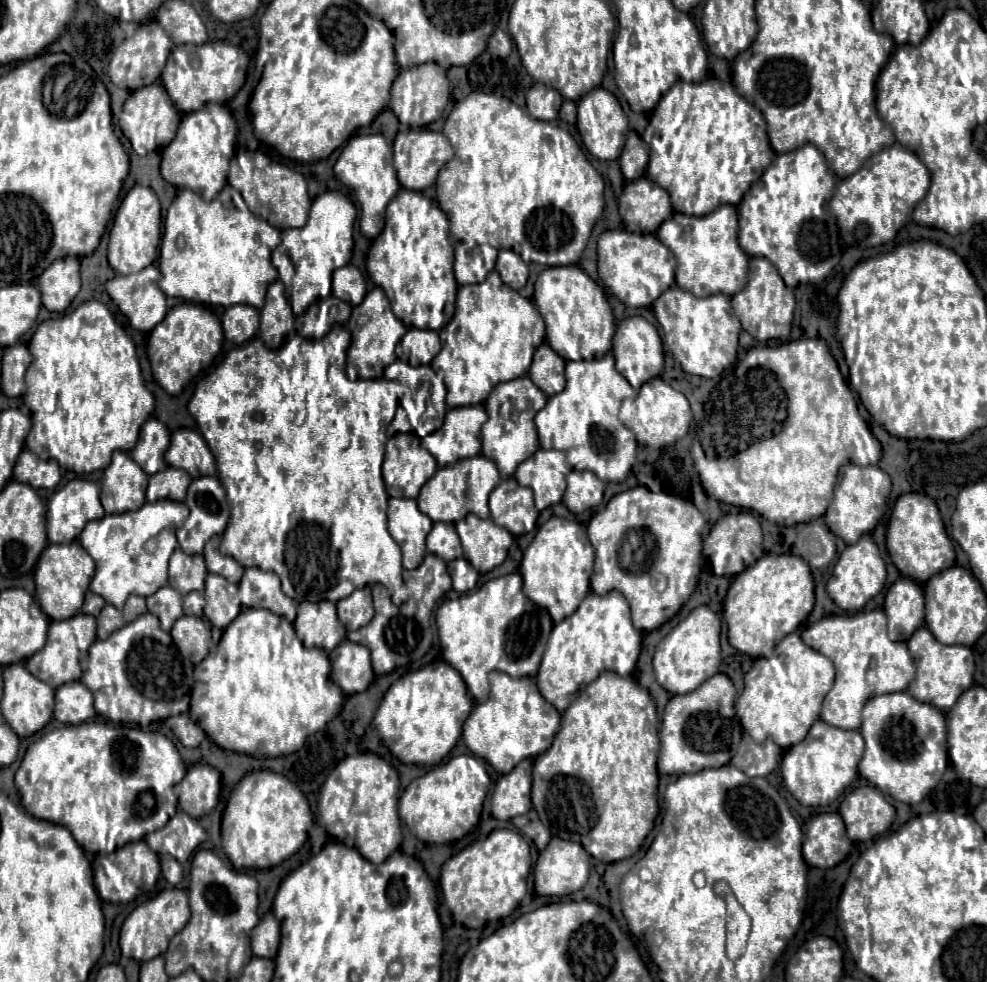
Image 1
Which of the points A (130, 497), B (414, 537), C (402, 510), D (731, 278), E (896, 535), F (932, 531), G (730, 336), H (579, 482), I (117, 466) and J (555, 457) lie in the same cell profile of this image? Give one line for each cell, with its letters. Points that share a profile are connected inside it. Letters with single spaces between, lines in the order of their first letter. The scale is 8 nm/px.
A I
B C
D
E F
G
H
J

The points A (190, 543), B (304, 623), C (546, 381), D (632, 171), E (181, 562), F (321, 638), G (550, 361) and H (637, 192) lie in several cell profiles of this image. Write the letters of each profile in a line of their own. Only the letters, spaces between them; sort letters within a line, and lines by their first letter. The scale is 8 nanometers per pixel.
A
B F
C G
D
E
H

